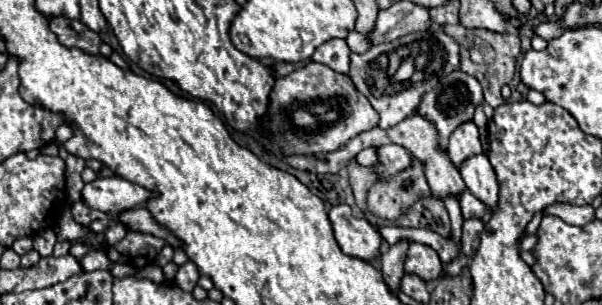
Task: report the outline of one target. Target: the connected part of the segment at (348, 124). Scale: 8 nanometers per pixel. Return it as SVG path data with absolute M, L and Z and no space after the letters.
M306 63L286 77L274 81L268 113L260 119L260 139L270 153L288 155L322 155L336 151L352 137L378 125L376 111L368 99L352 85L348 75L336 73L322 63Z

